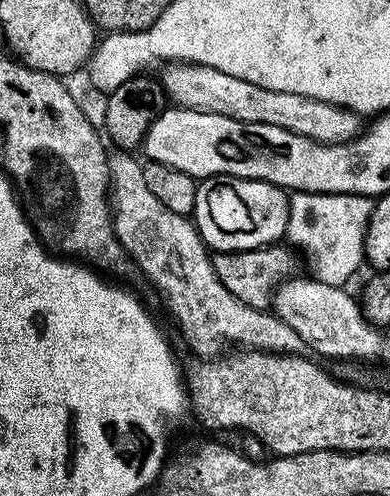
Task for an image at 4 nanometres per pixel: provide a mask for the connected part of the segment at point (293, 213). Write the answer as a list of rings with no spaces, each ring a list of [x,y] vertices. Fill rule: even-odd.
[[[296,191],[289,196],[289,225],[286,235],[305,249],[313,278],[333,287],[346,284],[365,262],[363,237],[370,220],[373,200],[354,194],[322,194]]]

